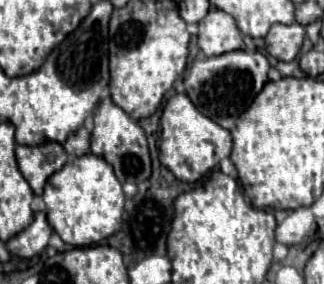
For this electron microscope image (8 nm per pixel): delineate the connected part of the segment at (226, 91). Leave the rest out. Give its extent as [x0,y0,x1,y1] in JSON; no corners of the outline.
[184,50,268,130]

